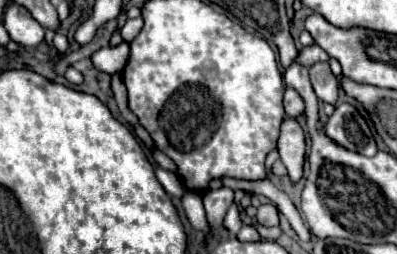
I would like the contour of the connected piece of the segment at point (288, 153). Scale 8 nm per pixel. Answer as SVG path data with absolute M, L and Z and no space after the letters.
M284 119L278 139L278 153L282 163L288 169L288 177L292 183L302 179L304 167L304 131L294 119Z

